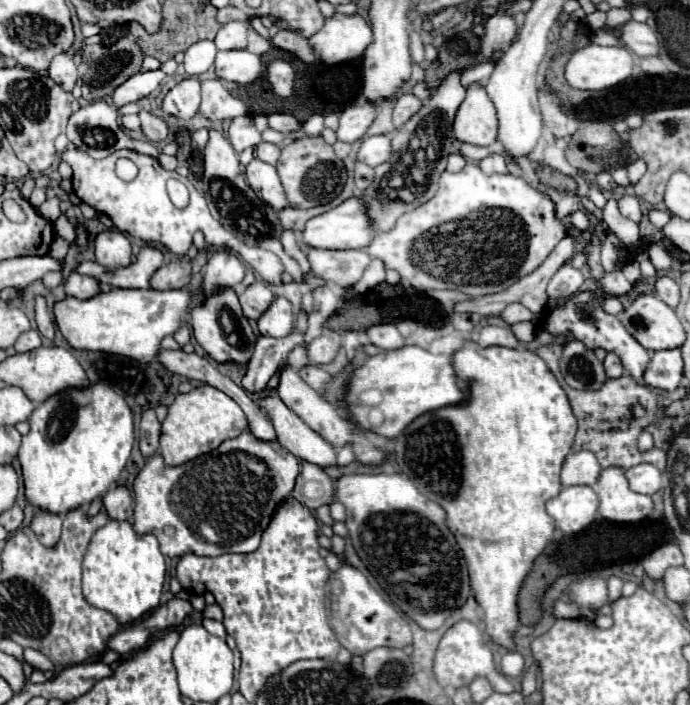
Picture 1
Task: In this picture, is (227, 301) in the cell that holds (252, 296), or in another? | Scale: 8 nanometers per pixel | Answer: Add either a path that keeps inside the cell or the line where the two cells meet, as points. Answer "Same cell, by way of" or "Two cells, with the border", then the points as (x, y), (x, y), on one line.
Two cells, with the border (238, 292), (243, 313), (246, 315), (246, 318), (249, 318), (253, 323)

